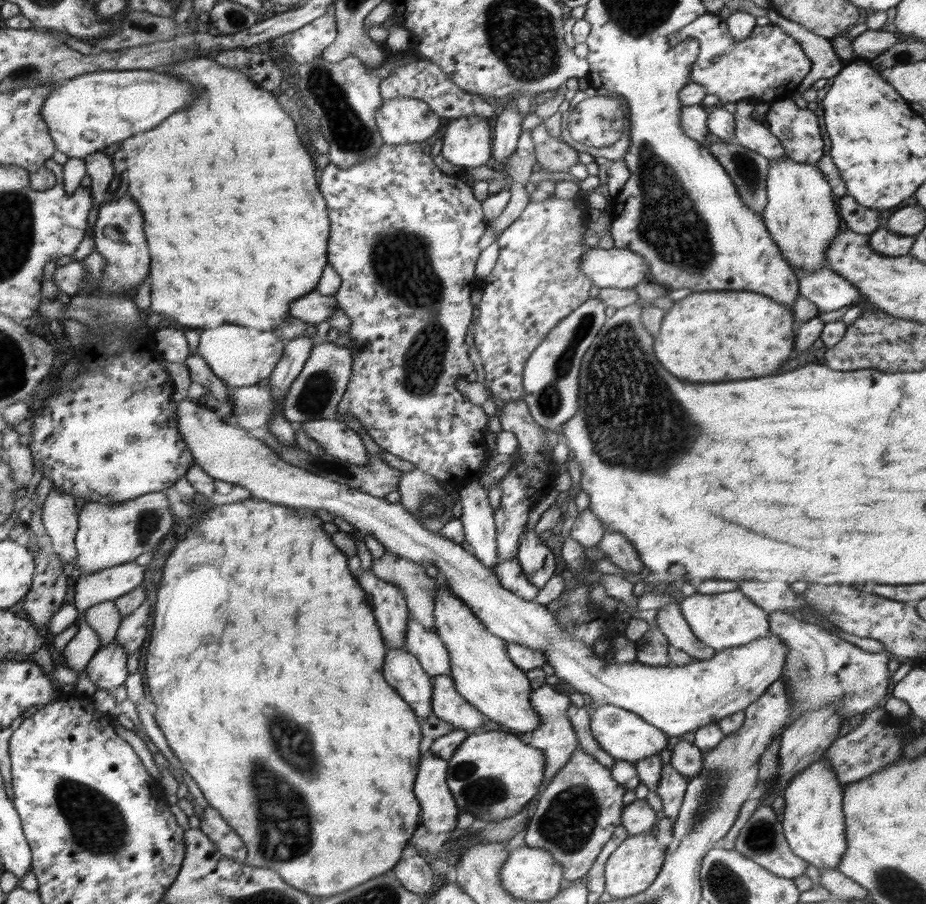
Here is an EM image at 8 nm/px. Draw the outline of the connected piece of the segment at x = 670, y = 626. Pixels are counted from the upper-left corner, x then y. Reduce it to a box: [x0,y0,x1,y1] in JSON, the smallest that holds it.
[655,602,717,660]

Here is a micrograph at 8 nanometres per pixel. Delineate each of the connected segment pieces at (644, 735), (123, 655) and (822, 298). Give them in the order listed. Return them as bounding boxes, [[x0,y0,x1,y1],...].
[[590,704,670,762],[85,641,129,691],[794,267,865,312]]

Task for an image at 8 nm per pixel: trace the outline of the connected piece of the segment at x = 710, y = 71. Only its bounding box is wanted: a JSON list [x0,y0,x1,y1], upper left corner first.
[669,12,812,104]

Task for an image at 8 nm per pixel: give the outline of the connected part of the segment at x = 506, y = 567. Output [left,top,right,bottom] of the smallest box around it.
[491,556,539,601]

